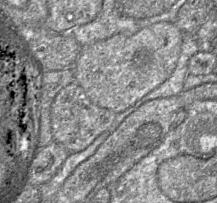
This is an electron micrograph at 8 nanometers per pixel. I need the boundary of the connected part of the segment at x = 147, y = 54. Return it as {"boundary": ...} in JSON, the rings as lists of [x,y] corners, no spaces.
{"boundary":[[[157,22],[134,34],[115,34],[81,47],[73,65],[74,80],[98,107],[120,113],[154,90],[174,71],[184,34],[173,22]]]}

